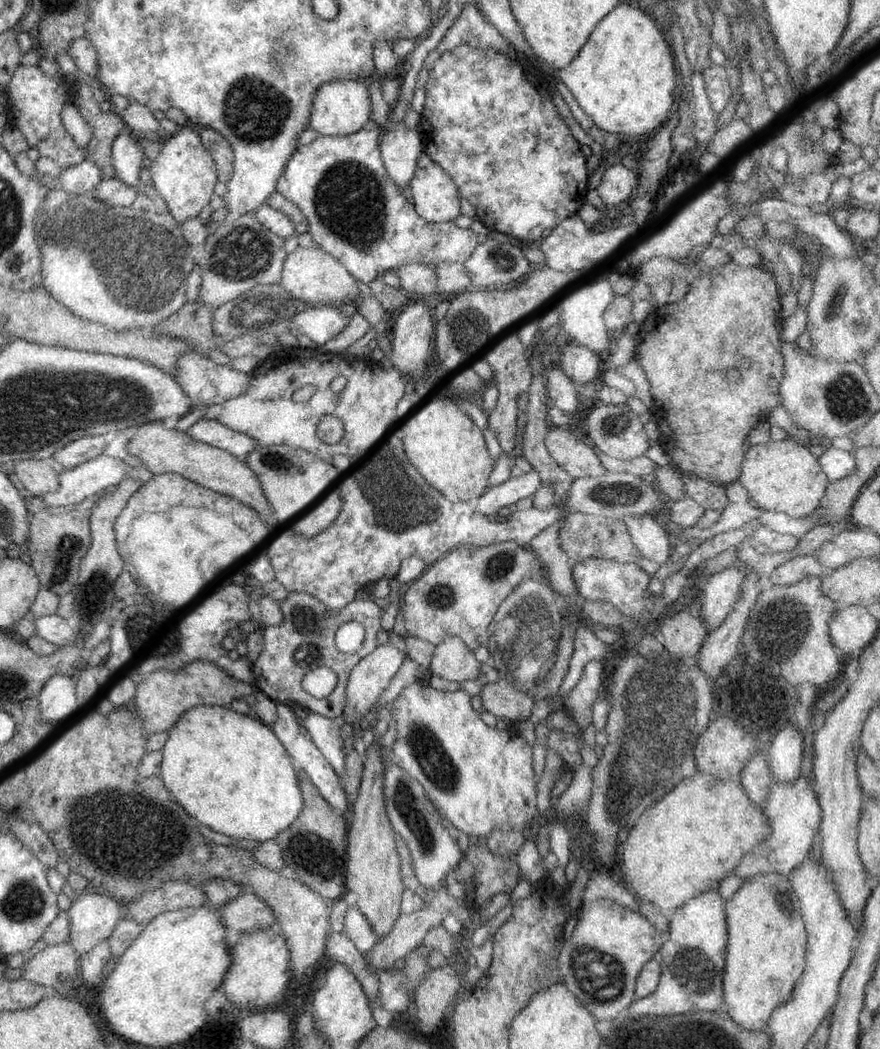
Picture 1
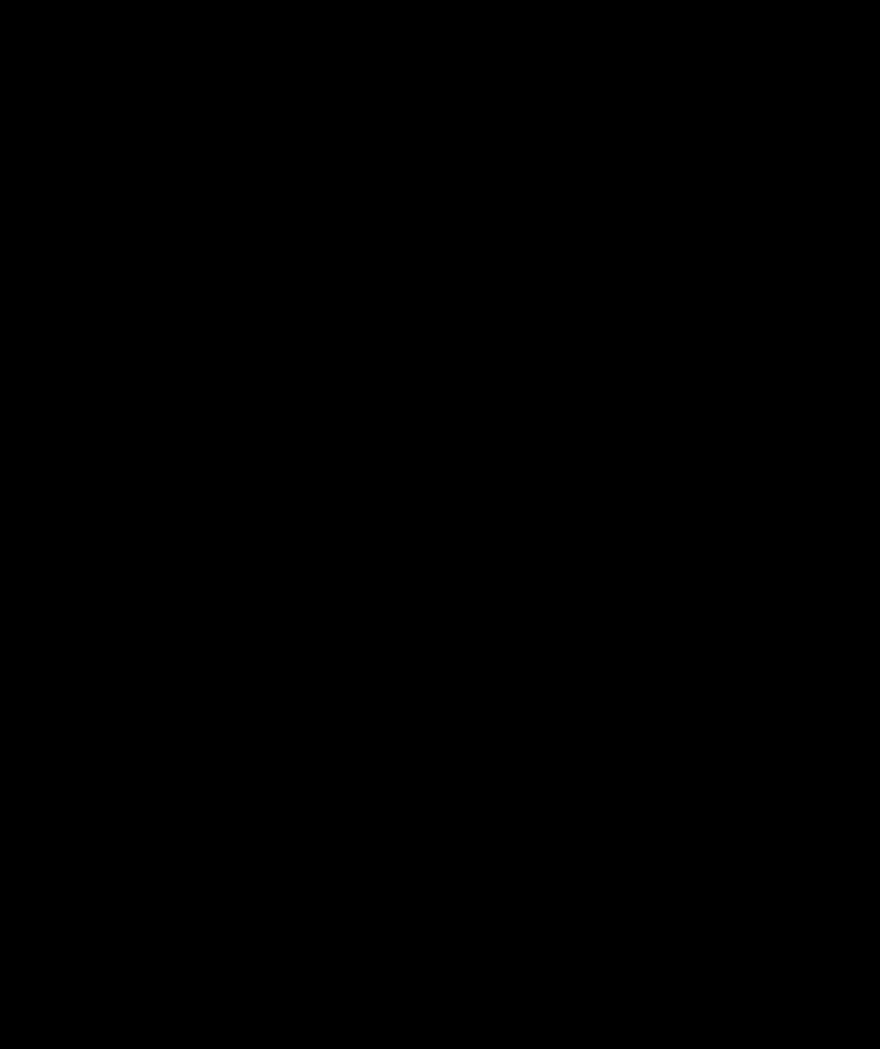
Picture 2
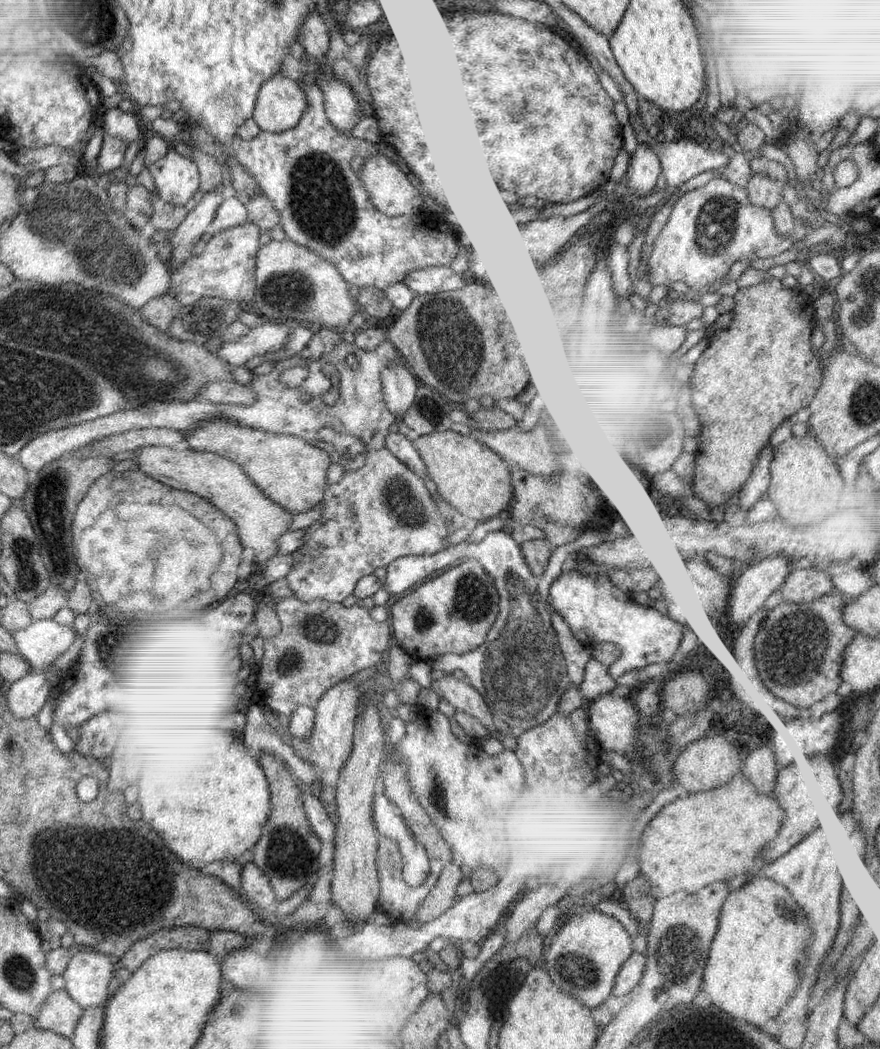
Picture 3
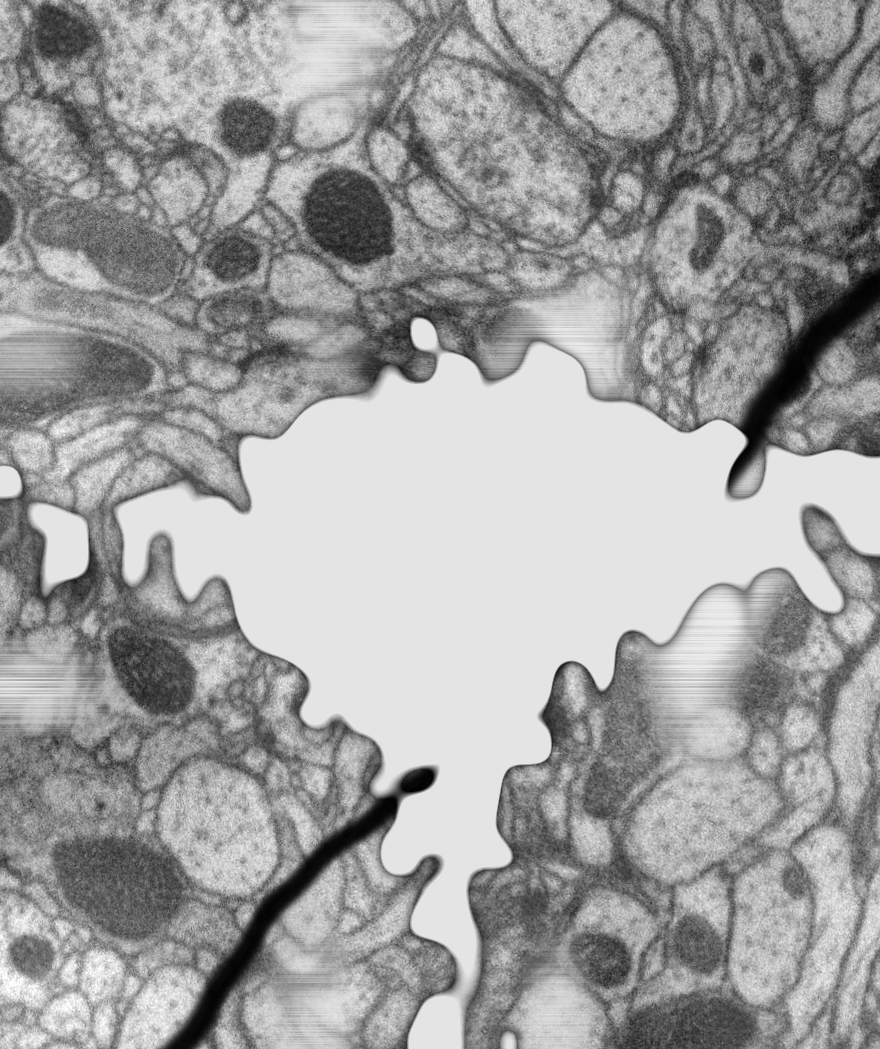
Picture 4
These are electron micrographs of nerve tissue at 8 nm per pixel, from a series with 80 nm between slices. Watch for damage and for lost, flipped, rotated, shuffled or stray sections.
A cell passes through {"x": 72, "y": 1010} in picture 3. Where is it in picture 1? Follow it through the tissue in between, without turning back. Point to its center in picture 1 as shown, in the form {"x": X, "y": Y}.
{"x": 56, "y": 966}

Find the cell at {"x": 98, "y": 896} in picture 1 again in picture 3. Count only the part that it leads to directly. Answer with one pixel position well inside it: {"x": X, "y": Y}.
{"x": 86, "y": 978}

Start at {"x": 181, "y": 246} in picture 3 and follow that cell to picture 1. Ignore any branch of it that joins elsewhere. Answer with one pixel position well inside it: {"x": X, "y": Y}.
{"x": 170, "y": 33}

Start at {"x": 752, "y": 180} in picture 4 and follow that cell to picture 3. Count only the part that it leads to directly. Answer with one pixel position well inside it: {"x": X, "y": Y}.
{"x": 762, "y": 192}

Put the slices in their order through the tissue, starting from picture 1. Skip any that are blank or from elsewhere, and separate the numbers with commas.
1, 4, 3

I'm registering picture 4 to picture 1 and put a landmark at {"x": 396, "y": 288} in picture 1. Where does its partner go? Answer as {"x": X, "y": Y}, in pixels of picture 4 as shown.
{"x": 407, "y": 296}

